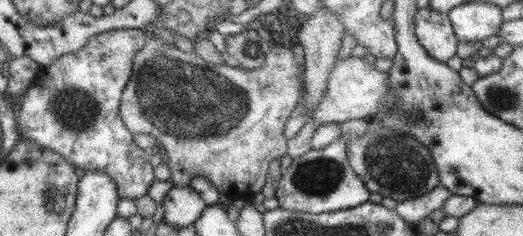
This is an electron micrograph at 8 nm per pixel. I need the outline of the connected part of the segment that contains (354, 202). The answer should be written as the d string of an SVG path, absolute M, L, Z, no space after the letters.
M337 138L324 149L310 149L294 158L282 172L275 188L278 208L317 215L328 211L348 210L368 201L369 191L362 179L350 168L346 158L346 143Z

